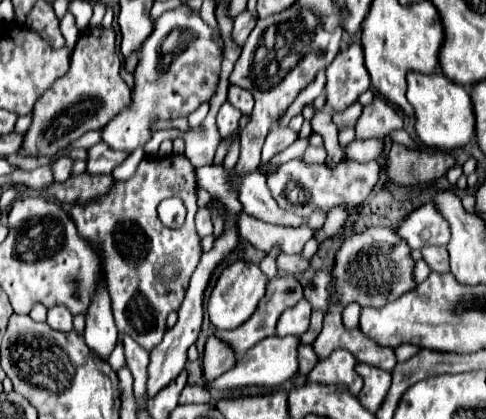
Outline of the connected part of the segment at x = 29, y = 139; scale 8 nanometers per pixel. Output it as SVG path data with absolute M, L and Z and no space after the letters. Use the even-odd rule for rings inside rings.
M90 27L82 31L72 57L70 69L64 77L56 79L52 87L36 101L32 111L32 125L24 135L24 149L20 155L50 157L86 131L104 127L116 113L130 103L130 87L120 77L120 57L116 55L114 29Z

